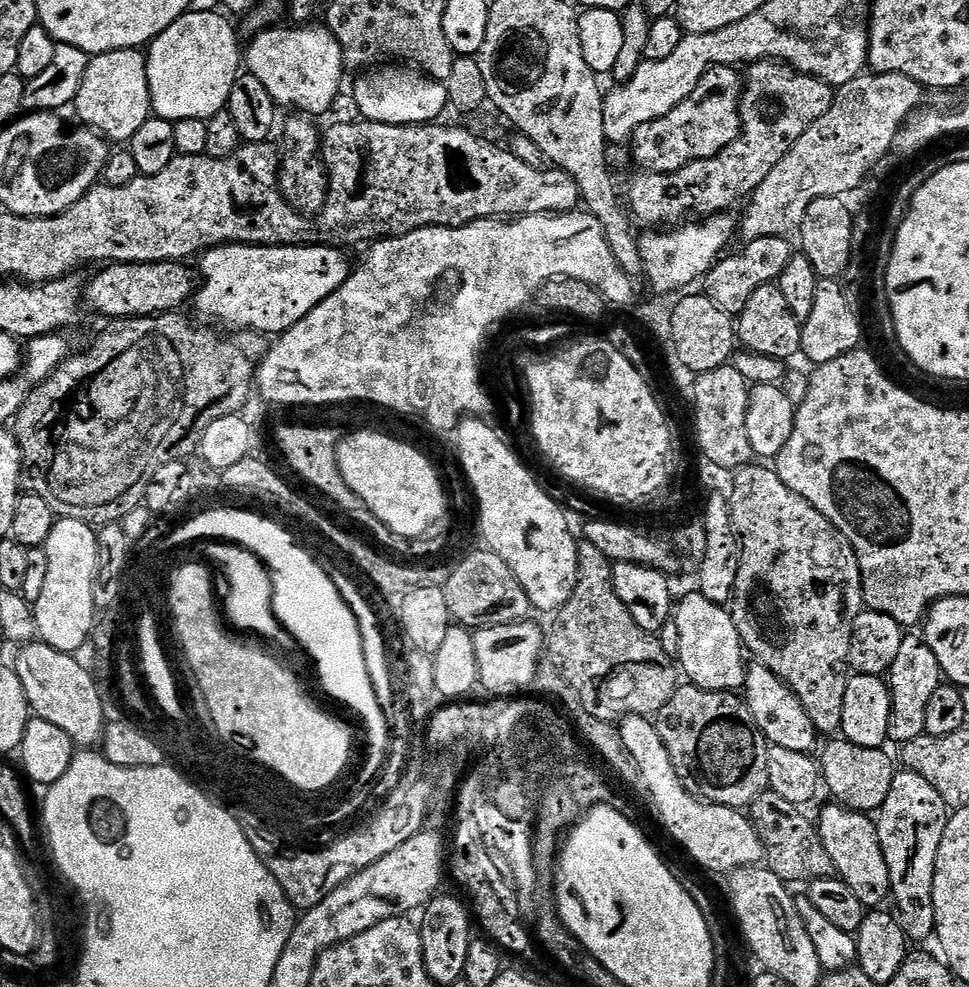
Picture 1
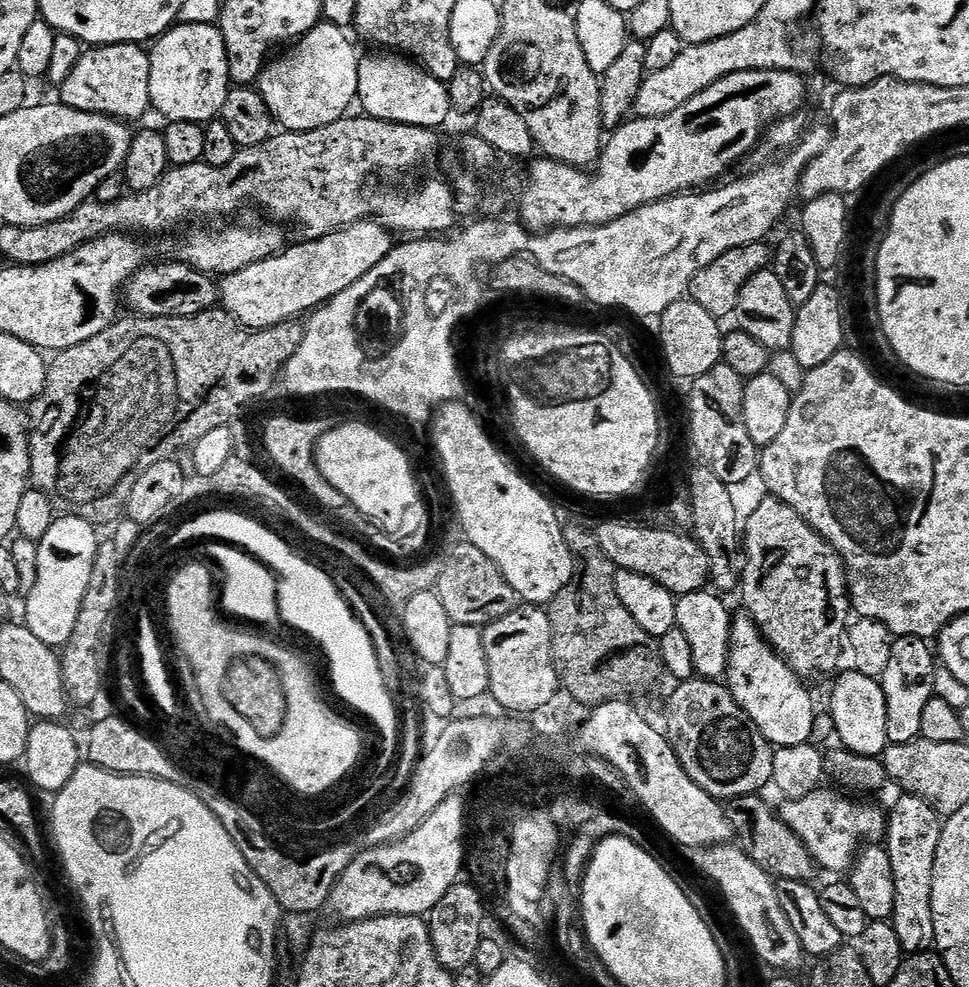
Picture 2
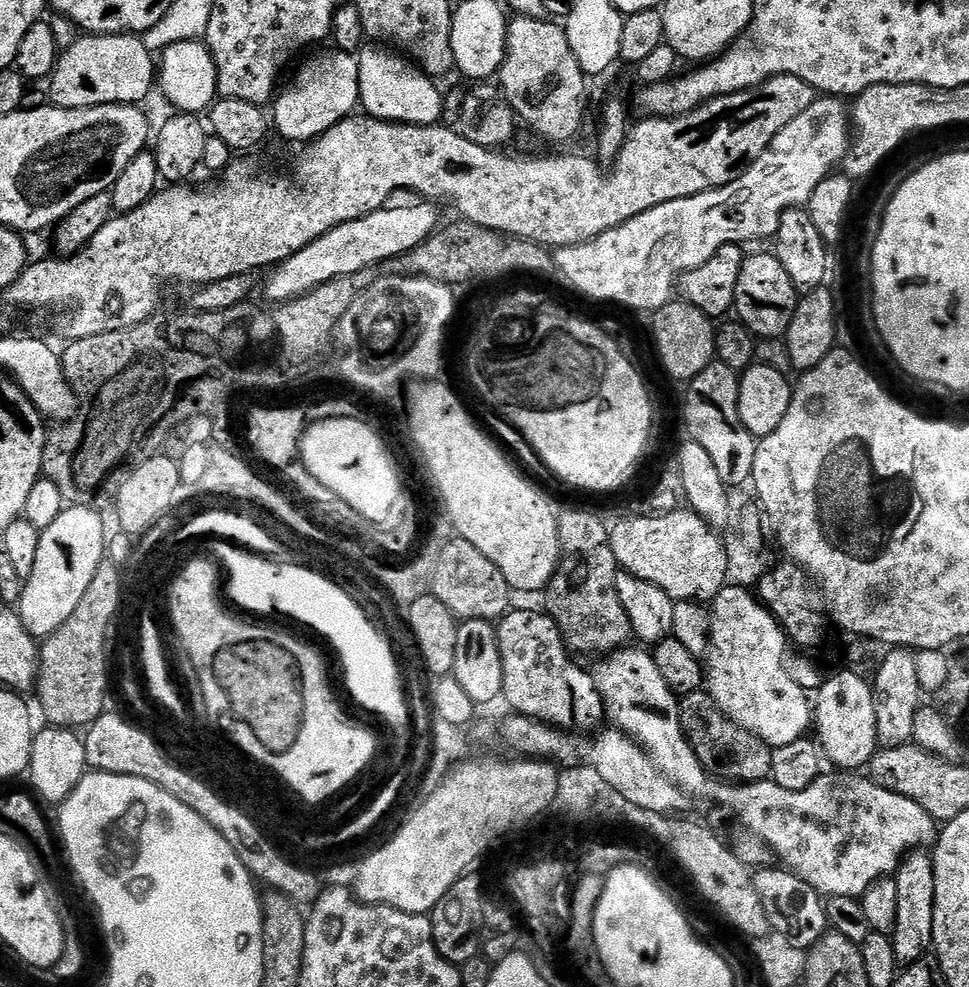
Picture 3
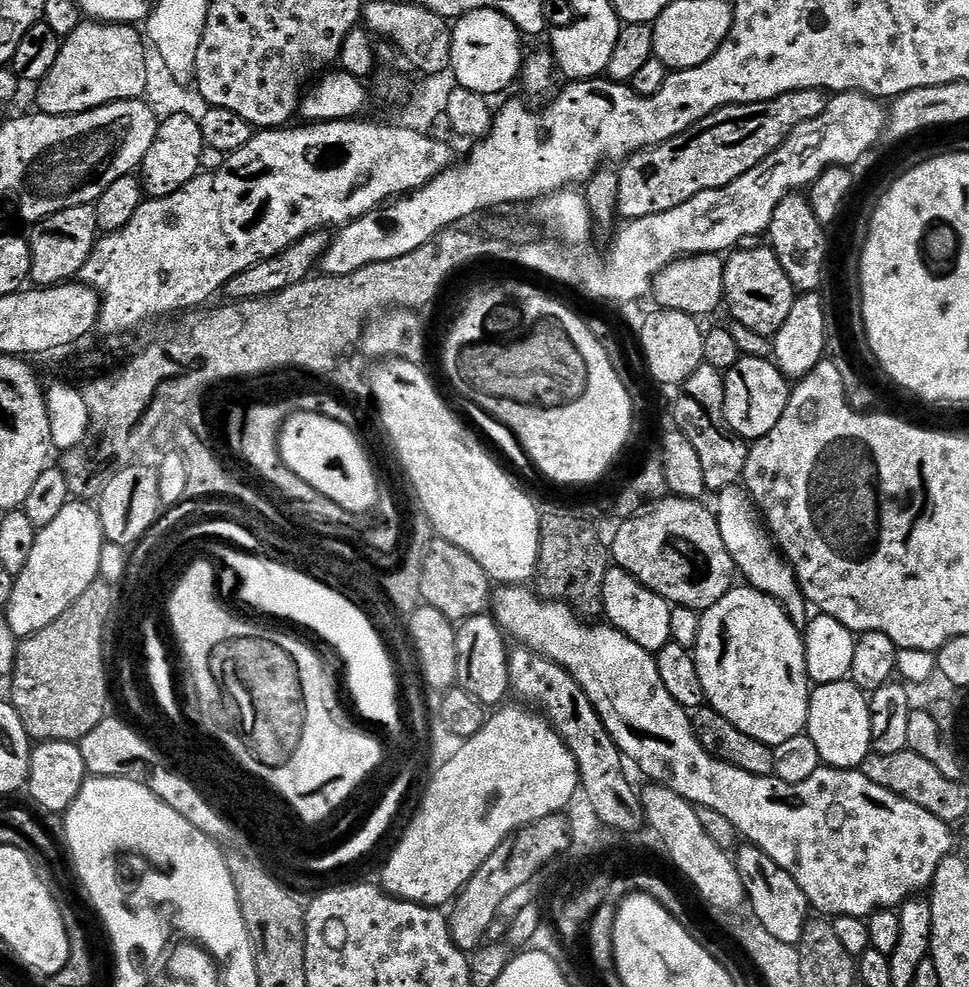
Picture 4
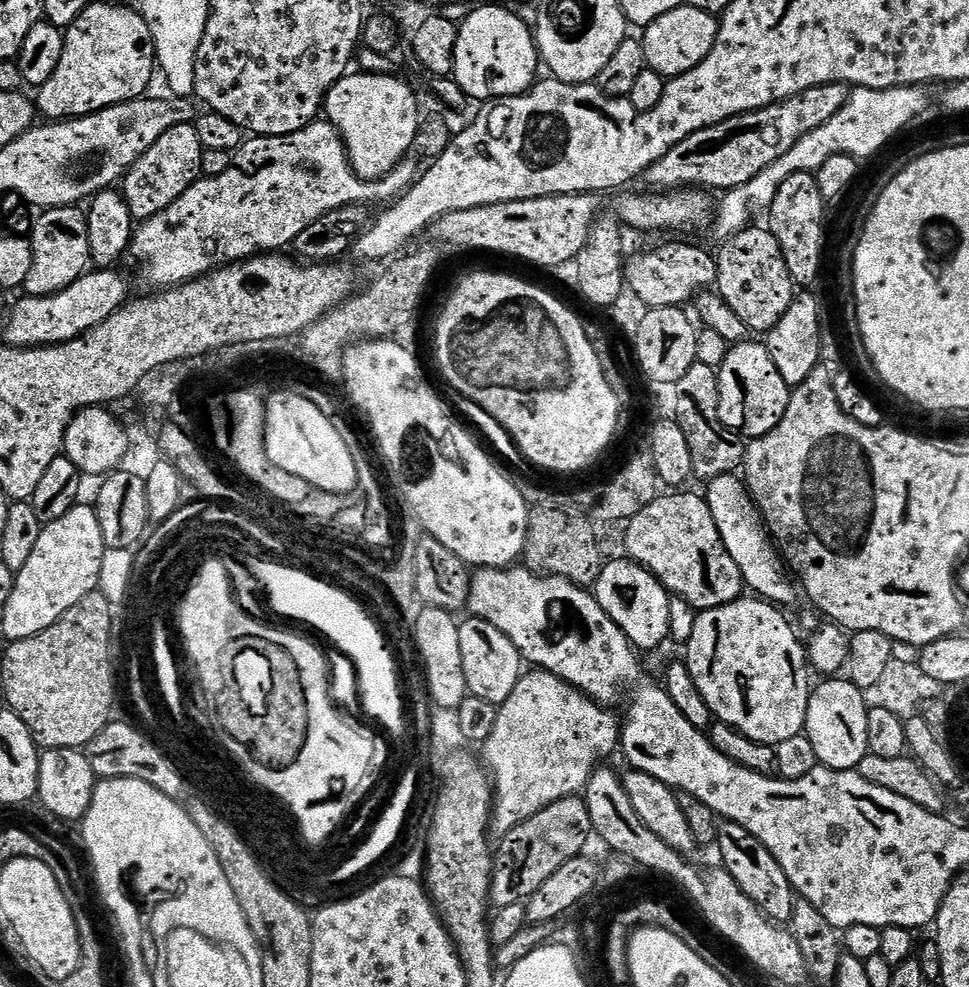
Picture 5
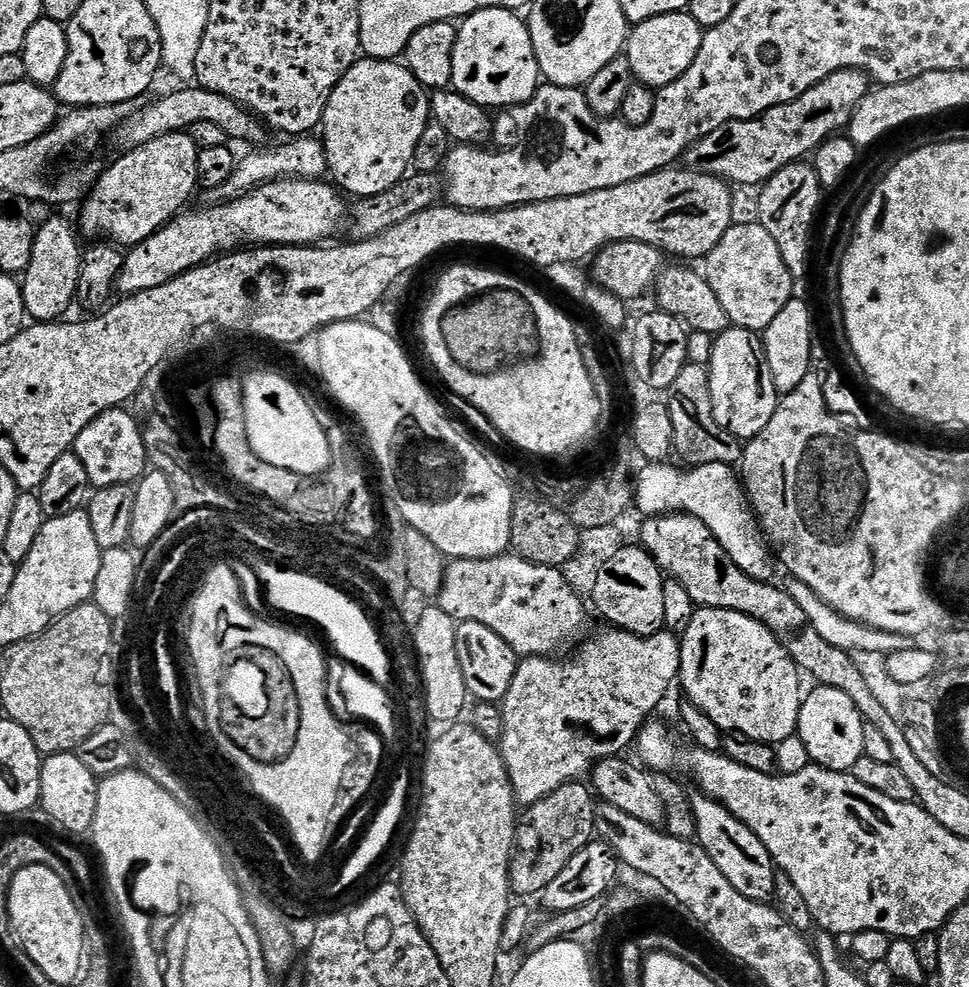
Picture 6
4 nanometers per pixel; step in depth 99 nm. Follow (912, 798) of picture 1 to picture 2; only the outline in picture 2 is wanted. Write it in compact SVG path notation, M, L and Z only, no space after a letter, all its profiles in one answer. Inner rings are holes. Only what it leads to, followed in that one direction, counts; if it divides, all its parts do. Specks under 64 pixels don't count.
M907 794L899 798L901 800L892 808L892 817L886 820L886 847L890 866L894 866L894 914L890 922L904 953L930 952L936 943L932 891L942 817L922 798Z

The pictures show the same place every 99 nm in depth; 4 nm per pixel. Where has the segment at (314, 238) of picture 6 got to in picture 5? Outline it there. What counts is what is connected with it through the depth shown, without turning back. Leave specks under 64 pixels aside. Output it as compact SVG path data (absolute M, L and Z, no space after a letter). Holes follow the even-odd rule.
M112 268L89 270L61 292L49 296L25 295L4 320L3 343L10 348L51 348L85 336L124 307L129 299L128 280L116 271Z

